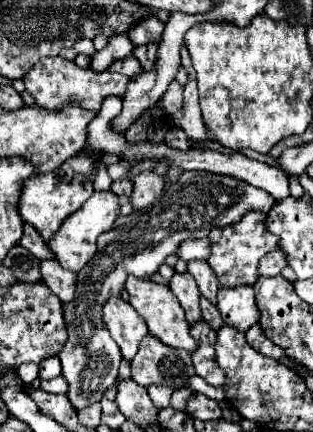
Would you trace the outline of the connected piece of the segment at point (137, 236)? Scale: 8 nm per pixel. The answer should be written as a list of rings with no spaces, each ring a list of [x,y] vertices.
[[[184,172],[176,182],[170,182],[156,204],[148,210],[136,212],[132,226],[108,230],[98,236],[98,250],[94,258],[78,272],[78,288],[72,302],[64,304],[64,320],[68,328],[68,342],[60,350],[62,376],[68,380],[68,398],[76,410],[86,408],[102,400],[102,394],[118,378],[118,366],[122,354],[118,344],[110,338],[106,324],[102,322],[102,304],[110,296],[120,296],[126,276],[132,272],[136,278],[150,278],[158,272],[160,264],[170,254],[178,252],[178,246],[190,238],[208,238],[212,228],[230,226],[244,218],[250,210],[262,214],[270,212],[274,198],[266,190],[258,190],[238,178],[206,172]]]

